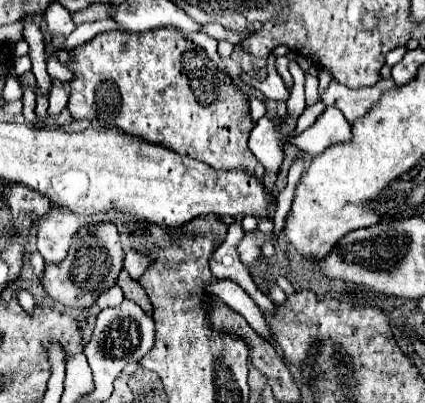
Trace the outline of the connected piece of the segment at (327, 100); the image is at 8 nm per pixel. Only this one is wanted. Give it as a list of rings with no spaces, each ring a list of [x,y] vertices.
[[[379,79],[373,87],[361,87],[361,89],[349,89],[343,87],[337,81],[331,81],[327,91],[321,95],[321,101],[325,105],[333,105],[341,109],[341,113],[347,117],[347,121],[357,121],[369,113],[373,105],[377,105],[377,99],[383,97],[385,91],[395,88],[393,79]]]

